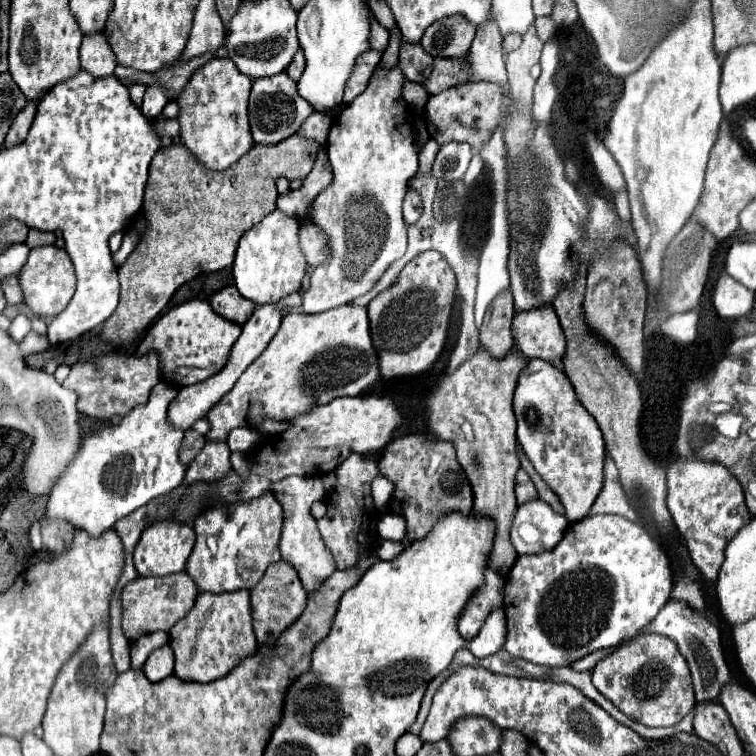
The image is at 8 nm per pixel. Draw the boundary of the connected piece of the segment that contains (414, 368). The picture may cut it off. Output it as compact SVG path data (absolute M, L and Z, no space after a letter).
M426 251L410 261L398 275L398 285L380 293L368 305L370 331L380 355L384 379L418 375L432 367L444 349L452 305L456 299L456 275L438 251Z

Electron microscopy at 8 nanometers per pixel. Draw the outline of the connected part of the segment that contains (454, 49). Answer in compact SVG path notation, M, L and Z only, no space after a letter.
M444 17L432 23L422 35L420 45L434 57L464 57L472 45L476 29L464 17Z

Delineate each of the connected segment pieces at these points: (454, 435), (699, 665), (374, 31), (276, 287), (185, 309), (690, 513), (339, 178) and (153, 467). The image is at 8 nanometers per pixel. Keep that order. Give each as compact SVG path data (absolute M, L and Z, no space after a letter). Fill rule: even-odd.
M480 345L468 361L464 361L450 375L442 377L442 381L430 391L426 401L430 431L438 439L454 443L456 459L472 485L472 513L496 523L494 545L488 555L488 565L496 571L510 569L518 557L510 543L510 525L518 507L514 497L514 477L520 467L512 397L526 363L526 357L522 353L516 353L514 349L510 349L504 359L494 359L488 349Z
M670 601L670 603L664 605L664 609L658 613L658 617L650 623L650 627L642 629L642 633L650 633L650 631L666 635L666 637L670 637L670 639L674 639L678 643L678 649L682 651L682 655L690 663L696 701L702 703L702 701L708 701L708 699L718 699L722 687L732 681L728 665L724 661L718 627L714 623L706 621L706 617L700 611L694 611L686 603Z
M368 9L368 15L370 15L370 49L378 49L384 53L384 49L388 47L390 33L380 23L376 23L376 17L372 15L370 9Z
M276 209L242 235L234 259L234 281L242 297L254 301L256 305L264 305L278 303L286 295L300 291L308 263L298 247L298 227L300 225L294 217Z
M194 299L176 305L168 313L164 313L148 329L146 337L138 345L138 353L144 355L150 349L154 349L162 361L164 381L174 387L186 387L206 381L214 373L222 371L222 367L230 357L230 349L238 337L240 337L240 325L234 325L232 321L218 317L218 313L214 313L206 301ZM178 367L196 367L196 369L214 369L214 371L176 371Z
M676 459L668 471L668 509L674 525L682 535L686 549L700 573L714 581L724 561L726 543L750 521L750 511L744 503L744 491L738 479L720 463L700 459Z
M376 69L366 91L340 111L328 133L326 153L334 177L314 199L310 219L326 235L330 253L322 265L310 269L310 285L302 289L304 313L322 313L368 293L388 265L406 253L402 201L418 163L414 163L414 151L412 159L404 159L404 147L398 147L396 137L410 137L408 105L424 109L428 93L424 85L406 79L402 87L402 81L400 69Z
M158 383L150 399L136 405L118 425L104 425L88 433L56 481L48 499L46 517L66 519L74 527L98 537L112 529L118 519L144 507L148 501L182 487L186 465L178 453L186 431L176 429L166 415L174 395L174 387Z

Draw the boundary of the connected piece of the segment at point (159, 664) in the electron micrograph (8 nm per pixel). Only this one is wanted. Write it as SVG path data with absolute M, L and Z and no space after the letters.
M162 645L162 647L154 649L144 663L144 673L152 683L162 681L168 675L172 675L174 673L174 651L172 651L172 647Z

